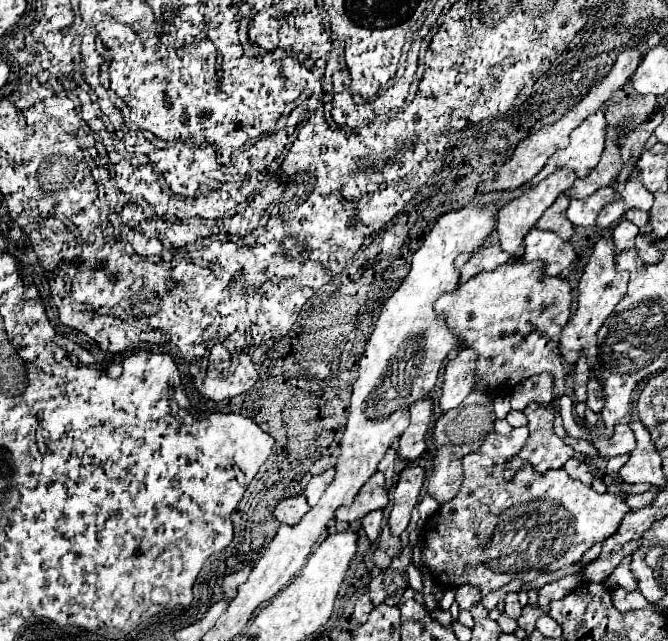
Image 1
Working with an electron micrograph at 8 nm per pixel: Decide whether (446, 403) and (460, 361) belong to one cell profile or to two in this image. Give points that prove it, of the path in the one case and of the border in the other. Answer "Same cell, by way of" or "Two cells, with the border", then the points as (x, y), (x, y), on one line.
Same cell, by way of (451, 382)

